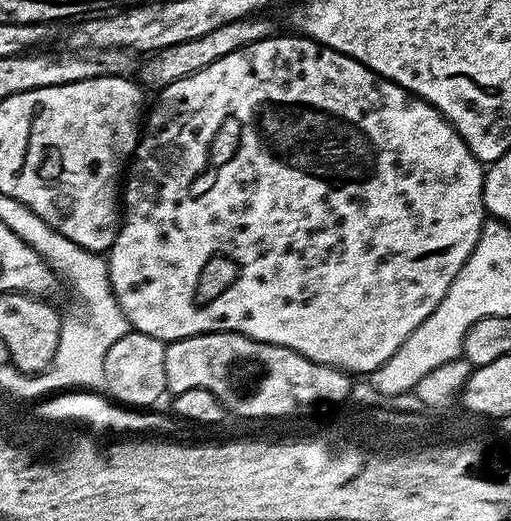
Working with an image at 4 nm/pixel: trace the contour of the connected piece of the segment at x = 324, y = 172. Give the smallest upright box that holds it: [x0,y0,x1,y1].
[106,33,486,376]

